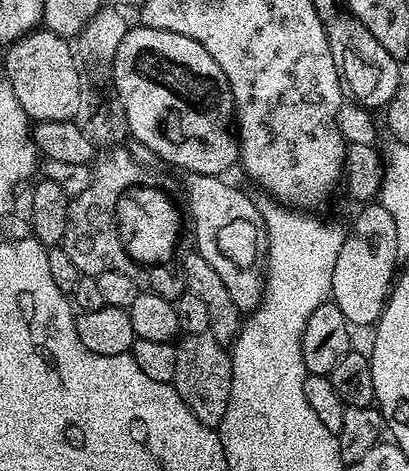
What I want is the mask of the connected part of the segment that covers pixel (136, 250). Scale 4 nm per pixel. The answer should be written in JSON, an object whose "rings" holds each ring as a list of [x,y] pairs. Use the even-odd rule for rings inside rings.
{"rings":[[[137,186],[125,191],[117,202],[116,226],[120,228],[120,239],[128,256],[140,265],[167,264],[180,239],[180,215],[182,219],[181,208],[179,211],[159,186]]]}

